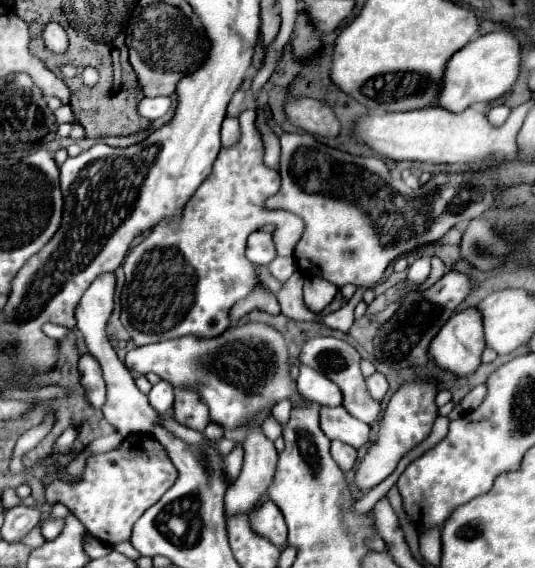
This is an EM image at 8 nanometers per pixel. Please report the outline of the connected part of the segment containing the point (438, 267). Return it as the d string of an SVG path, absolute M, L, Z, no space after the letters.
M432 258L432 272L430 272L430 276L428 276L416 290L418 290L418 292L428 290L432 284L436 284L436 280L440 280L440 276L444 276L444 272L446 272L444 262L442 262L440 258Z

